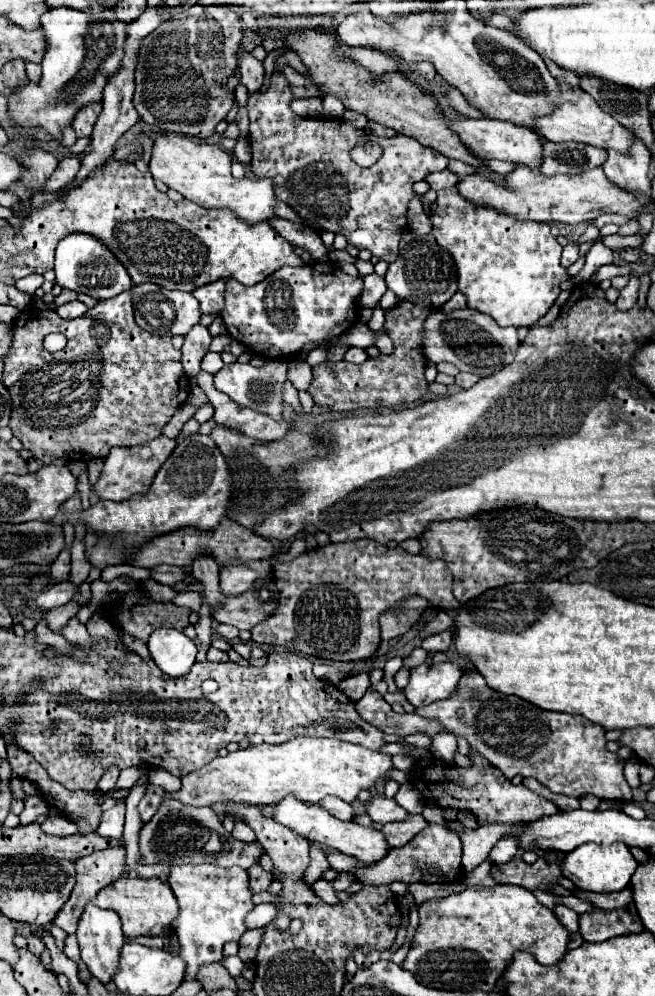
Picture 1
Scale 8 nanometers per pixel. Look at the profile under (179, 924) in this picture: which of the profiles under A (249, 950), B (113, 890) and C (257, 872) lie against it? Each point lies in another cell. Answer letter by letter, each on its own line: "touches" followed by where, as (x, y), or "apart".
A: touches (242, 935)
B: touches (176, 902)
C: touches (249, 882)

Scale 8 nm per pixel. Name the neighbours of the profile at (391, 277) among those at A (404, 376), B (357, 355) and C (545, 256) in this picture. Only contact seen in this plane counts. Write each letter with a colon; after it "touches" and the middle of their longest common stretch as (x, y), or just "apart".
A: touches (421, 299)
B: apart
C: touches (450, 256)

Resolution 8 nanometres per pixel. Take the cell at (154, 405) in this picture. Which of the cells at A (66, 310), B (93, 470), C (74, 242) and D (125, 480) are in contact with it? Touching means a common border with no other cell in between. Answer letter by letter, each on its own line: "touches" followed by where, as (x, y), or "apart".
A: touches (69, 318)
B: touches (95, 458)
C: touches (116, 295)
D: touches (132, 445)

